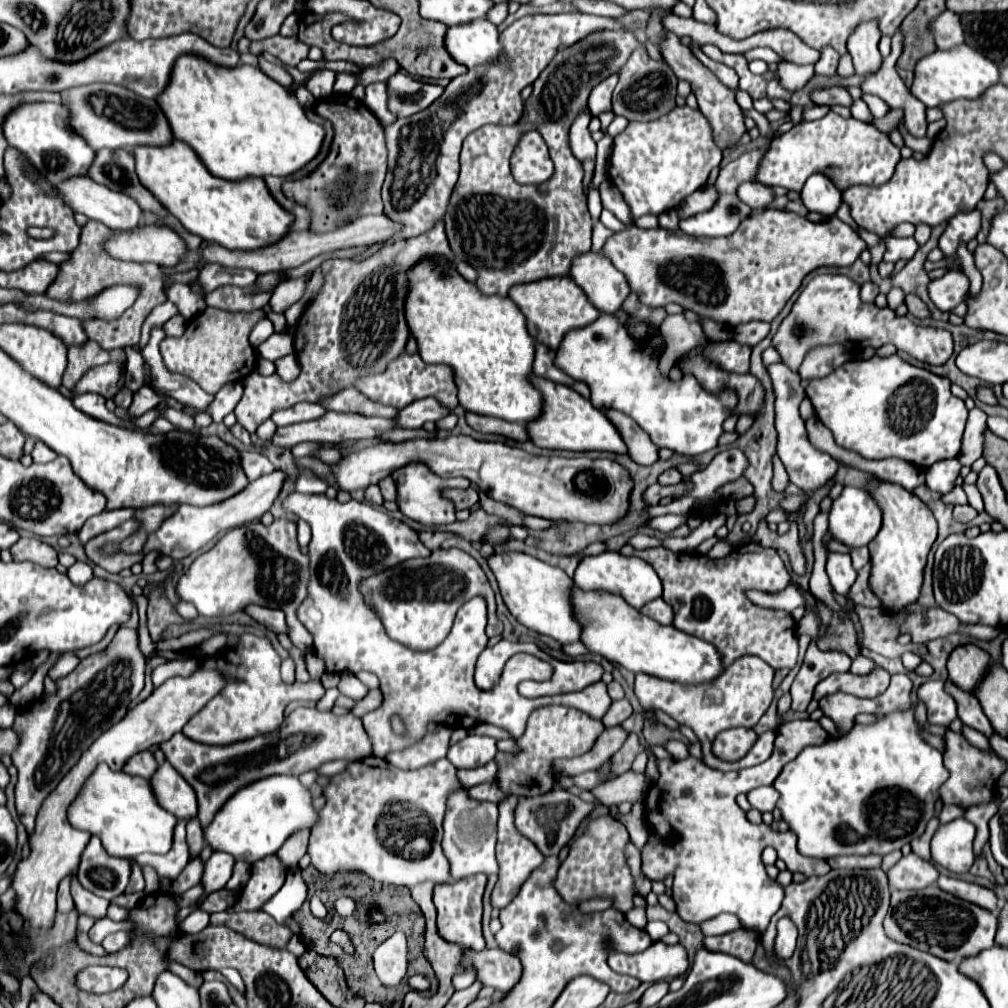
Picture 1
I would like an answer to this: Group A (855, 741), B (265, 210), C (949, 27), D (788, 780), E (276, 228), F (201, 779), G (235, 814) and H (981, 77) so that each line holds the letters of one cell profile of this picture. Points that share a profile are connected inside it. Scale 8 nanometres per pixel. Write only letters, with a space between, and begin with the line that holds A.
A D
B E
C
F
G
H

